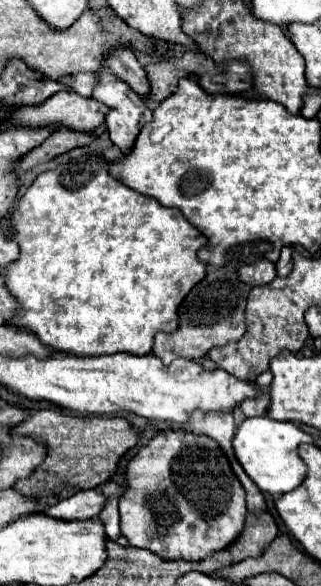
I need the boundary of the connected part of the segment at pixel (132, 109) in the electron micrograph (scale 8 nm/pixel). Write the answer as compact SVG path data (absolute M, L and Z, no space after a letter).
M99 71L97 75L99 85L93 91L93 99L105 103L111 109L107 113L111 141L121 149L123 155L127 155L131 153L129 147L133 147L141 127L153 119L153 113L127 83L119 81L107 71Z

